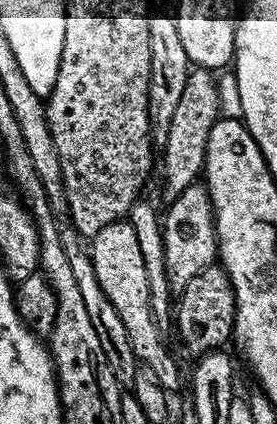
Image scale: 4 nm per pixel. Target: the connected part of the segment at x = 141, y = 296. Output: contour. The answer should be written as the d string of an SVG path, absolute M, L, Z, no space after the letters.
M121 219L104 226L104 230L92 237L92 259L96 270L96 282L100 282L100 290L108 294L108 302L116 306L116 314L120 314L124 322L124 330L128 330L128 342L132 342L132 350L139 365L154 374L156 382L160 382L167 394L174 394L181 384L183 387L184 372L182 376L169 346L162 341L165 340L164 333L157 328L153 320L152 306L149 305L148 277L132 225Z

